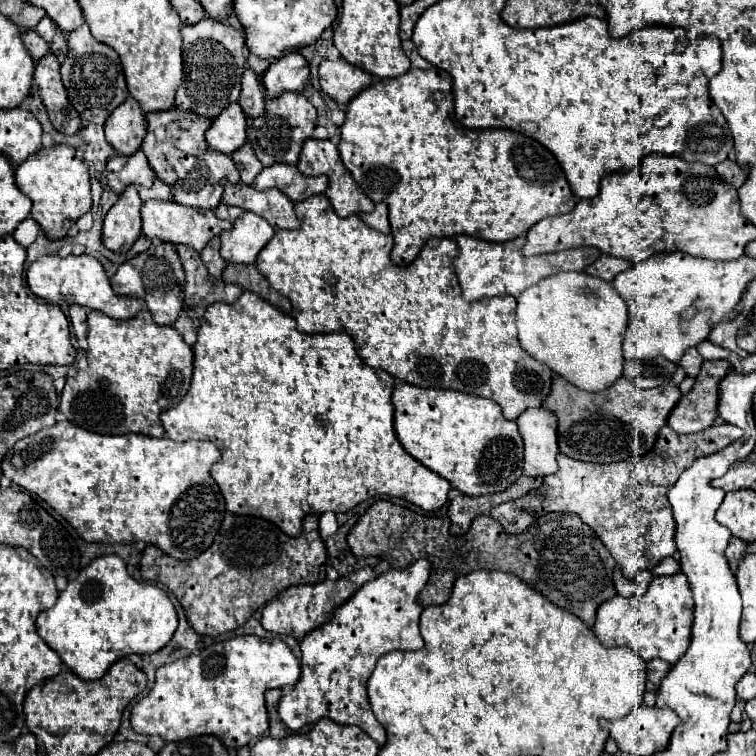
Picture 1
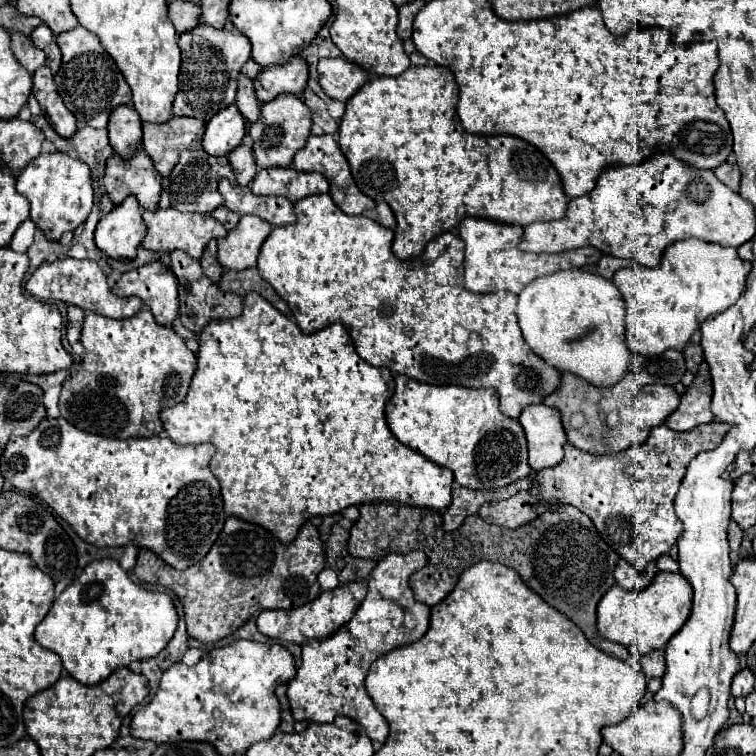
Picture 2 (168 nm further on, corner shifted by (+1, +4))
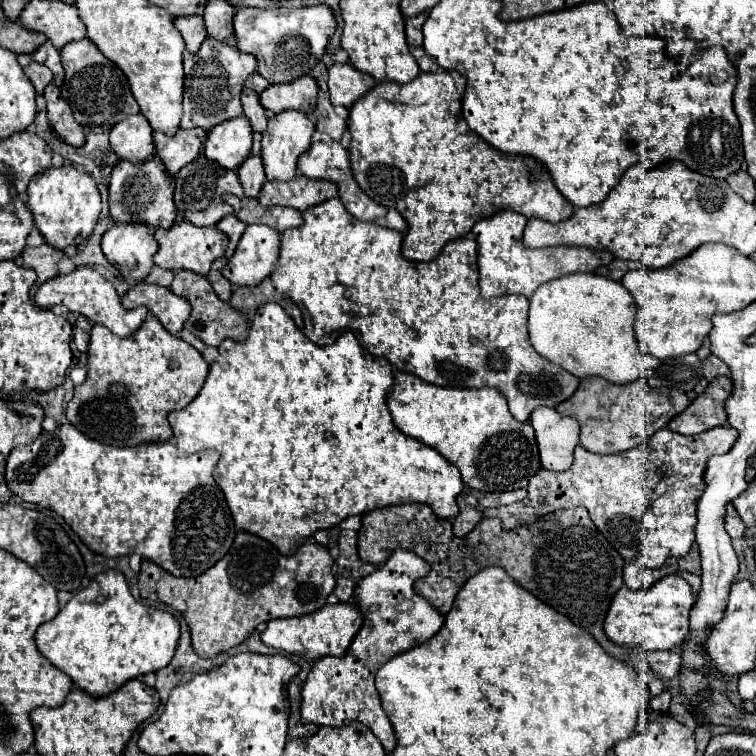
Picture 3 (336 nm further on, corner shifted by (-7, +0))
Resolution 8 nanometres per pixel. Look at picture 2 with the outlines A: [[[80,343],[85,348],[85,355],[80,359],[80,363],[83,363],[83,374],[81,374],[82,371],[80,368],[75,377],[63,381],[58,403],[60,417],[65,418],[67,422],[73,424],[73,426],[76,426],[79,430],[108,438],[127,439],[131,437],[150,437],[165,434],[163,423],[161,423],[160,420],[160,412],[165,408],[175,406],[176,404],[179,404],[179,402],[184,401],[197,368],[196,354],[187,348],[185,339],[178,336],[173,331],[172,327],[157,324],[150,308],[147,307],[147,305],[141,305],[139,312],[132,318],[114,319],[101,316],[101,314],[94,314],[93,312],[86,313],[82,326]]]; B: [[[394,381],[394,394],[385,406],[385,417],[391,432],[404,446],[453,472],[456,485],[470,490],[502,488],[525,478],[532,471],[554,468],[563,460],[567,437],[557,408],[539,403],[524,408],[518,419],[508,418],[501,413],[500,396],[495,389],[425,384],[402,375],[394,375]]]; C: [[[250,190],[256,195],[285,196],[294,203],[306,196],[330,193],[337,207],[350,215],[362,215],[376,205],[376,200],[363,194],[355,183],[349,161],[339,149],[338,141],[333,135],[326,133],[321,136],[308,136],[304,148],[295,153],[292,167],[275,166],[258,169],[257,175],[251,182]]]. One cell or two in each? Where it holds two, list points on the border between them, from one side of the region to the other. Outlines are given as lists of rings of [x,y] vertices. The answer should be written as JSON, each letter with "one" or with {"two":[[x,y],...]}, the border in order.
{"A":"one","B":{"two":[[518,418],[525,434],[527,462],[532,470]]},"C":{"two":[[292,167],[298,171],[318,171],[326,178],[330,192]]}}

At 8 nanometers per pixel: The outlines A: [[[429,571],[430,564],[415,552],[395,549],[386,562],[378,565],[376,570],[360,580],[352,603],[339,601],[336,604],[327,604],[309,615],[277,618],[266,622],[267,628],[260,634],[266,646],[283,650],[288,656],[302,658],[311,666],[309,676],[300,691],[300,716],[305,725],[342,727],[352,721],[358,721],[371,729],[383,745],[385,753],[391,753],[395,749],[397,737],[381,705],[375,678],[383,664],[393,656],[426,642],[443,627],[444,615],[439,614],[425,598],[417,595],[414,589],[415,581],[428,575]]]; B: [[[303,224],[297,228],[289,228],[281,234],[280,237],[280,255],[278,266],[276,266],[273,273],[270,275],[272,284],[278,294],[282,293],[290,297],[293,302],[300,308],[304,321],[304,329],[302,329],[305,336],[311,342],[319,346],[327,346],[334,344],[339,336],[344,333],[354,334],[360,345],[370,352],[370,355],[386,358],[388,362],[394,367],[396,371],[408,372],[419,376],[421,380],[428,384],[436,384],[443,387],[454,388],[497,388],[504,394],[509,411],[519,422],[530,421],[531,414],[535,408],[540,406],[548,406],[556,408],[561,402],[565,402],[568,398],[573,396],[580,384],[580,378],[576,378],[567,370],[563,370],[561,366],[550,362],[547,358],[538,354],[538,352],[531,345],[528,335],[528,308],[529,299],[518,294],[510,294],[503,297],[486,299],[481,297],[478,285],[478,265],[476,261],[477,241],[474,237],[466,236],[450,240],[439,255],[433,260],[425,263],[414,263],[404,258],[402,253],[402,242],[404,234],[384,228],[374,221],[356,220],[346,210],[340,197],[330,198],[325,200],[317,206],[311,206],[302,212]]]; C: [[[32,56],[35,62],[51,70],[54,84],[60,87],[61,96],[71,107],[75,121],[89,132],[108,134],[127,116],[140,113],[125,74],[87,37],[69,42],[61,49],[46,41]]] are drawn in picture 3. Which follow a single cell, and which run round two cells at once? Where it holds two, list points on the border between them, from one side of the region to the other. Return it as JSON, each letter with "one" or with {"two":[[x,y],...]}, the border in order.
{"A":{"two":[[353,601],[361,612],[362,624],[346,652],[340,657],[324,655],[309,664]]},"B":"one","C":{"two":[[60,49],[60,64],[63,69],[63,80],[60,87]]}}

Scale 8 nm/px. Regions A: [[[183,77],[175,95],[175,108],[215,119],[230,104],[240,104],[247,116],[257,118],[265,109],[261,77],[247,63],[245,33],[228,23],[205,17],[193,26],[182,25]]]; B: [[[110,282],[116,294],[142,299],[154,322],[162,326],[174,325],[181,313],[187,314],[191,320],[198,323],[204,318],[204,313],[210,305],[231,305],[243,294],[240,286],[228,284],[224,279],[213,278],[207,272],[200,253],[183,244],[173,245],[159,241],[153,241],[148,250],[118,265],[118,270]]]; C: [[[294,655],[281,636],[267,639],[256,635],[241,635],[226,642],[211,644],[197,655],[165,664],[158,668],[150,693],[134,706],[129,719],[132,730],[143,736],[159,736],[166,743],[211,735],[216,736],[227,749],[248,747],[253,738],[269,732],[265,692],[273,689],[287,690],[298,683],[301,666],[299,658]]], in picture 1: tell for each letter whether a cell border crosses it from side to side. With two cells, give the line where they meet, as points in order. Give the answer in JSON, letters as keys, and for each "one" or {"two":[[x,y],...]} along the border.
{"A":{"two":[[246,67],[240,79],[240,91],[237,102]]},"B":{"two":[[175,245],[174,248],[184,275],[184,285],[182,287],[183,312]]},"C":"one"}

